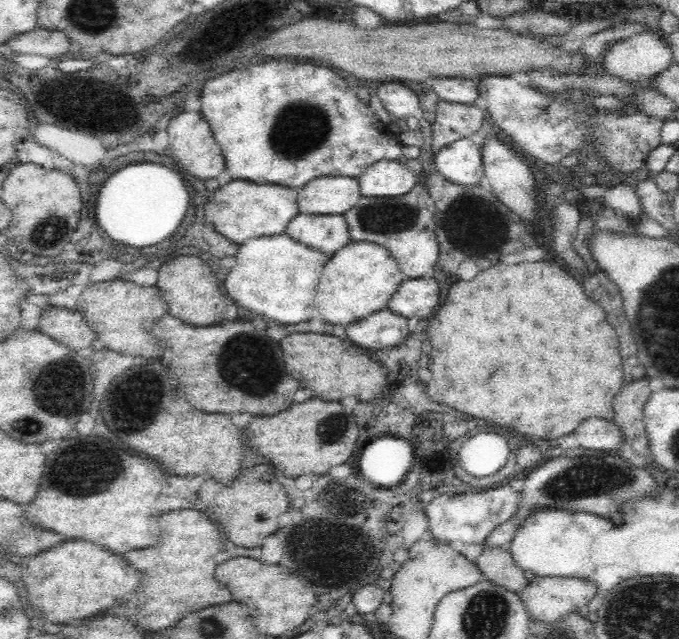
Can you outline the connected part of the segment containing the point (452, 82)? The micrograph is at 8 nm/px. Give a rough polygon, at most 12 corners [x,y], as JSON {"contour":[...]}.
{"contour":[[473,79],[431,81],[440,101],[475,105]]}

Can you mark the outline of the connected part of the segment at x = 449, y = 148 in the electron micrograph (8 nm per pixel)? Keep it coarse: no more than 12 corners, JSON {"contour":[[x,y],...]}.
{"contour":[[468,137],[435,153],[451,183],[478,185],[482,149]]}

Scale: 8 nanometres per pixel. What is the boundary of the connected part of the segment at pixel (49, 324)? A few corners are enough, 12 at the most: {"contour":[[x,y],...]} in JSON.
{"contour":[[48,305],[38,328],[72,351],[95,345],[78,310]]}

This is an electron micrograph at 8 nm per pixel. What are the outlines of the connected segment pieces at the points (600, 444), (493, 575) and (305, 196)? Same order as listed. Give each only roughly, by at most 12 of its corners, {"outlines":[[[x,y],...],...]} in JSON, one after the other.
{"outlines":[[[586,417],[573,434],[581,448],[616,450],[623,442],[618,426]],[[484,547],[483,578],[511,592],[529,584],[509,549]],[[313,178],[300,213],[342,214],[362,198],[357,178]]]}

